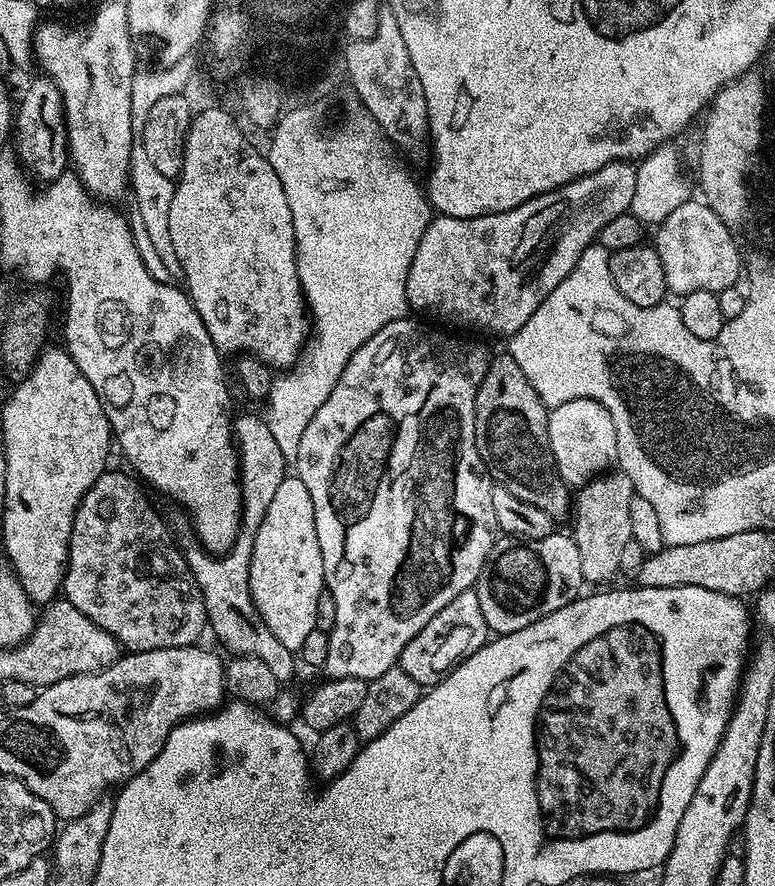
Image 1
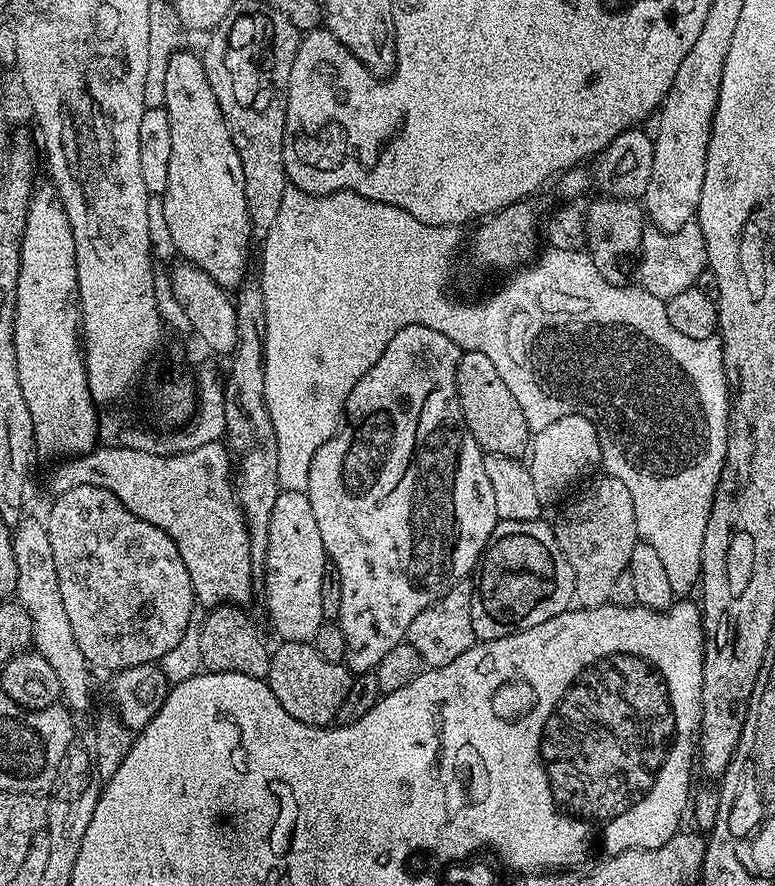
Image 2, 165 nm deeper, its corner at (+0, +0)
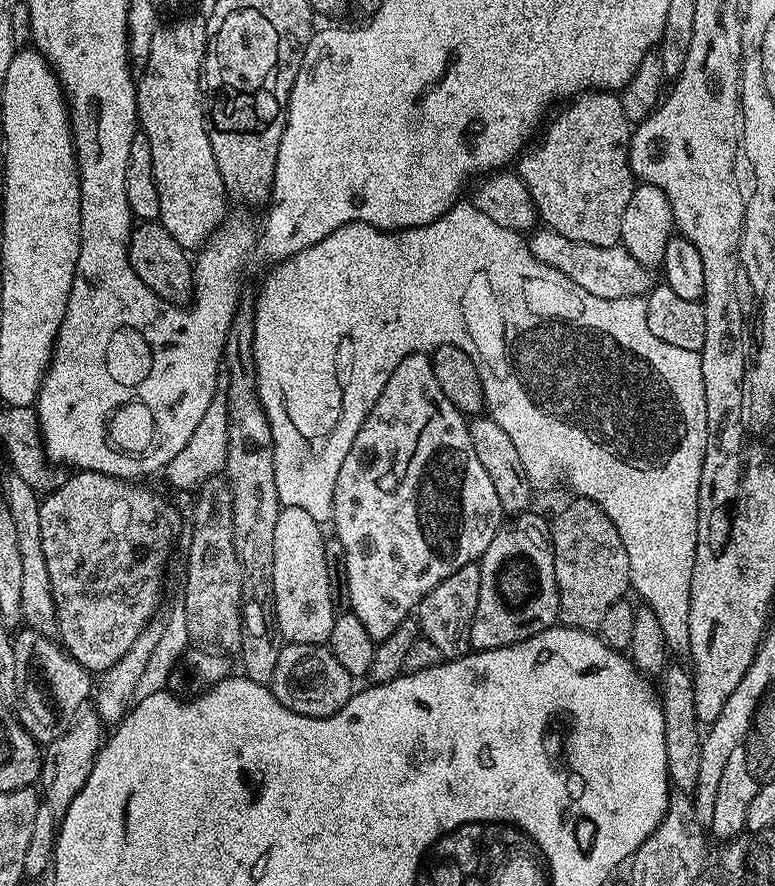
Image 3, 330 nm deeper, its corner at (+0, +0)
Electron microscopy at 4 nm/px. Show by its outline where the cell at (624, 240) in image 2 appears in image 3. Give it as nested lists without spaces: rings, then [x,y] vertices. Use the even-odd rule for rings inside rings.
[[[589,90],[573,96],[563,105],[556,117],[547,121],[540,145],[519,157],[518,174],[530,190],[530,198],[536,203],[539,219],[553,232],[562,234],[574,242],[586,242],[599,248],[615,248],[620,244],[622,214],[626,214],[626,202],[634,187],[634,177],[628,165],[628,143],[632,141],[633,125],[622,114],[622,102],[612,90]]]

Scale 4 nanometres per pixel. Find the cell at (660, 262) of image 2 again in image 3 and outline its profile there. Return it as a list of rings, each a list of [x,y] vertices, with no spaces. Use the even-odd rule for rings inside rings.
[[[544,226],[531,233],[527,241],[528,249],[546,266],[566,274],[572,282],[578,282],[582,290],[590,294],[598,294],[598,298],[626,298],[627,296],[644,296],[654,287],[653,273],[635,260],[623,246],[615,248],[599,248],[586,242],[568,240],[562,234],[553,232]],[[541,231],[541,232],[540,232]]]

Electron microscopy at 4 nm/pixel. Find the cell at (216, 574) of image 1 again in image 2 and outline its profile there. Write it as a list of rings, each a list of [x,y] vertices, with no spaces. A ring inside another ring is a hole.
[[[220,440],[207,442],[189,452],[160,455],[142,450],[116,449],[97,446],[90,452],[63,461],[61,468],[52,472],[53,493],[74,490],[78,486],[98,486],[110,490],[138,518],[158,526],[178,546],[182,562],[186,562],[186,574],[190,574],[197,605],[211,610],[221,602],[232,606],[248,606],[252,600],[252,571],[248,527],[244,511],[240,509],[237,489],[234,487],[234,456]]]

